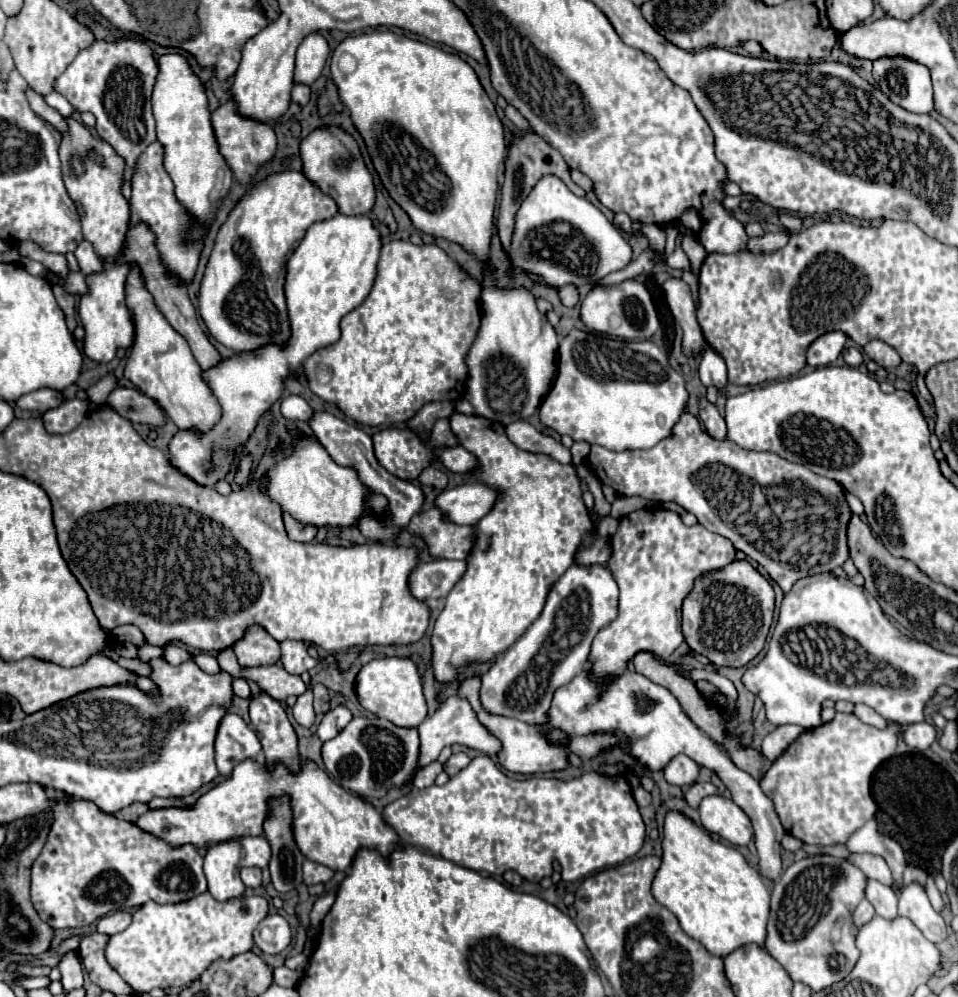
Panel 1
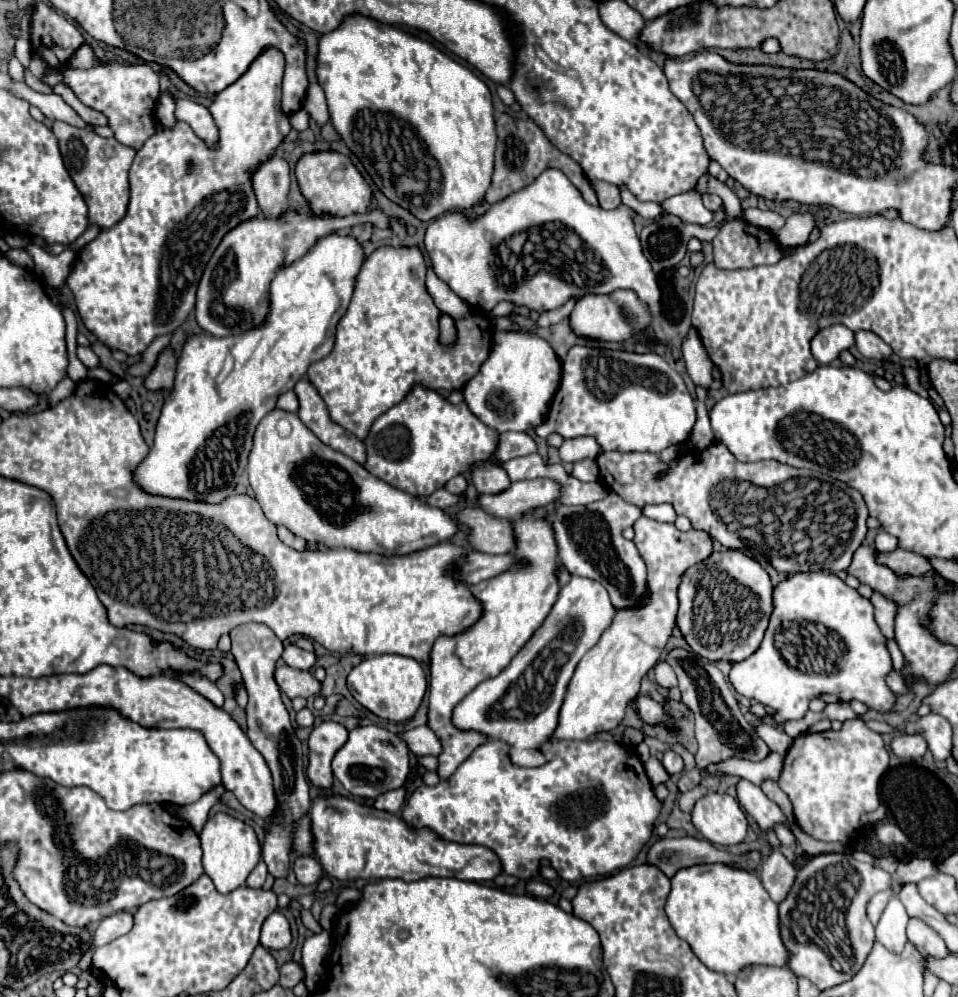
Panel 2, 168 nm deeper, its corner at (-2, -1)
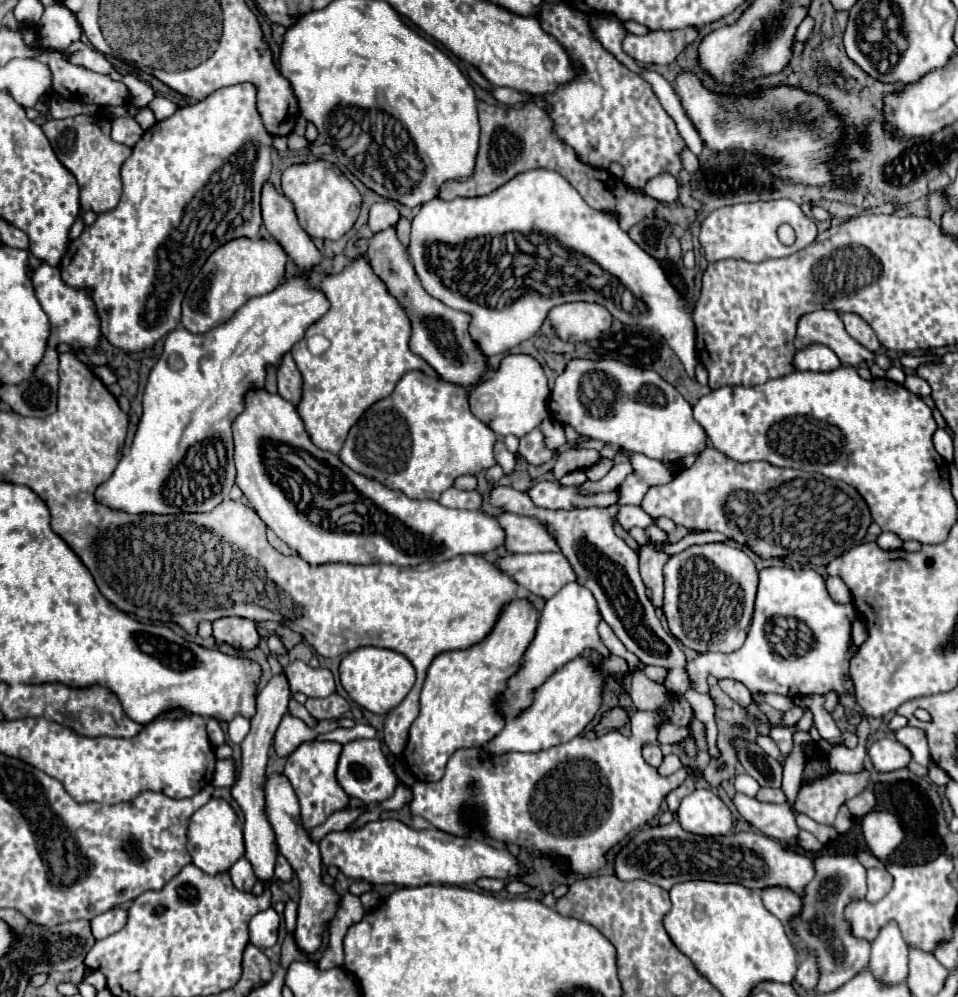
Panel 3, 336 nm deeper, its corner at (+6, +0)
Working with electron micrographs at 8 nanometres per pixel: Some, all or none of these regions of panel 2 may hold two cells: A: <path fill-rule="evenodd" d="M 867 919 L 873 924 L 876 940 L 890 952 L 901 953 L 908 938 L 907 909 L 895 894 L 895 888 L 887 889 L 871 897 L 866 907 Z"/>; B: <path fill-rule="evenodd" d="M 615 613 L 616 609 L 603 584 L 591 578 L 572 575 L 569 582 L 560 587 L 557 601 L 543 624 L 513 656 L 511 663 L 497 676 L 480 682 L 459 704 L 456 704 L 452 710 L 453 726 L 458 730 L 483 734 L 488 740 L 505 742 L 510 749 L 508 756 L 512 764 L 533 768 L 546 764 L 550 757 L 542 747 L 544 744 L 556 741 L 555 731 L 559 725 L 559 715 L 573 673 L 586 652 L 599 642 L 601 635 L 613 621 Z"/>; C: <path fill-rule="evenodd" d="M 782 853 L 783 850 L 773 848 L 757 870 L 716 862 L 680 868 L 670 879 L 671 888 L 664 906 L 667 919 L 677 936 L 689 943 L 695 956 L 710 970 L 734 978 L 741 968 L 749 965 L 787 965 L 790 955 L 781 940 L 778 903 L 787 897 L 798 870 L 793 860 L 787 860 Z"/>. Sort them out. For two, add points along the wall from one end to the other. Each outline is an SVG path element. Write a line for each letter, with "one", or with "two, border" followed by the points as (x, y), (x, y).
A: two, border (894, 893), (884, 905), (878, 922), (873, 926)
B: one
C: two, border (756, 870), (755, 872), (764, 889), (777, 903)

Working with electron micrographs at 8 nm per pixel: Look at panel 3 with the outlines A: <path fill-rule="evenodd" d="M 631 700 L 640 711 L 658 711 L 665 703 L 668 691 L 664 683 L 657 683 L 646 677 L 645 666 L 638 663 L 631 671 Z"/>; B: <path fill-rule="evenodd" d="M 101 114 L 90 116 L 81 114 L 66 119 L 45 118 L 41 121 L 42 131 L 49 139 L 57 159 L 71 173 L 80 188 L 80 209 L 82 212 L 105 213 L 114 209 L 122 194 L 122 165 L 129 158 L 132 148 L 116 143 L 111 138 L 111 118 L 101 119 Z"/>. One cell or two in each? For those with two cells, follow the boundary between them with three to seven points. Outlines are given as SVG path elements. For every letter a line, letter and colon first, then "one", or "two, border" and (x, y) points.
A: one
B: one

